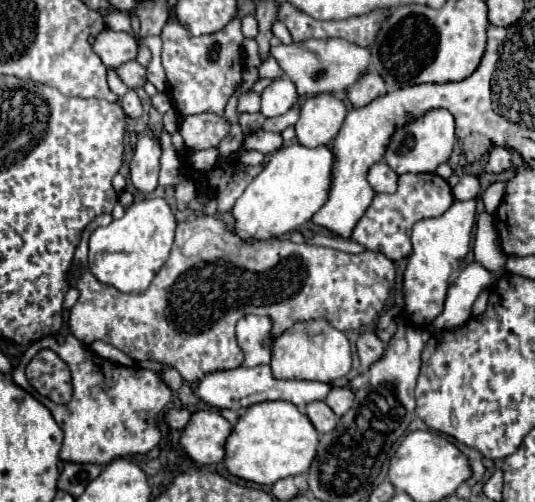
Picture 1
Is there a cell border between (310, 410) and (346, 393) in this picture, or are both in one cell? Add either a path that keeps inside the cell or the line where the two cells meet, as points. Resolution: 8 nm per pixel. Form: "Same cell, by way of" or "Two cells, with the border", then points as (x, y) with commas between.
Two cells, with the border (324, 401), (327, 402), (328, 406), (331, 407), (331, 409), (335, 411), (335, 413), (340, 417)

